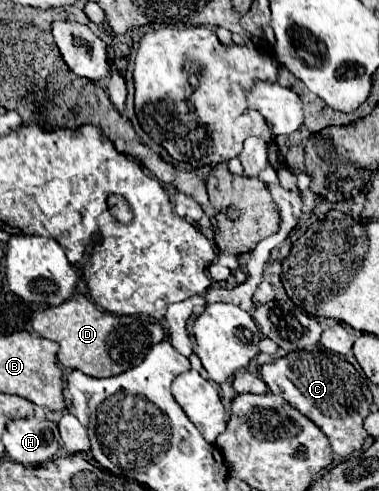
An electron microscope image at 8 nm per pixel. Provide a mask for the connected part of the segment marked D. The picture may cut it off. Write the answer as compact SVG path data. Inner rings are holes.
M74 295L58 307L48 307L32 319L34 331L60 345L58 361L66 369L78 369L90 377L114 377L144 361L148 349L164 339L158 323L146 323L138 317L120 317L100 311L84 295Z

